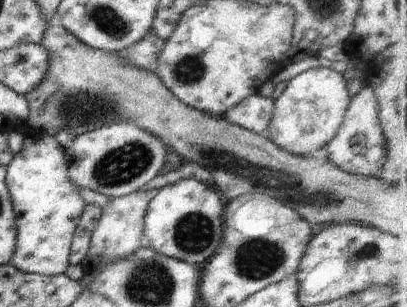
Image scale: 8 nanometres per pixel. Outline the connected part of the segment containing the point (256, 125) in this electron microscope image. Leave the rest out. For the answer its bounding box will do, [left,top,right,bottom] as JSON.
[223,94,275,134]

